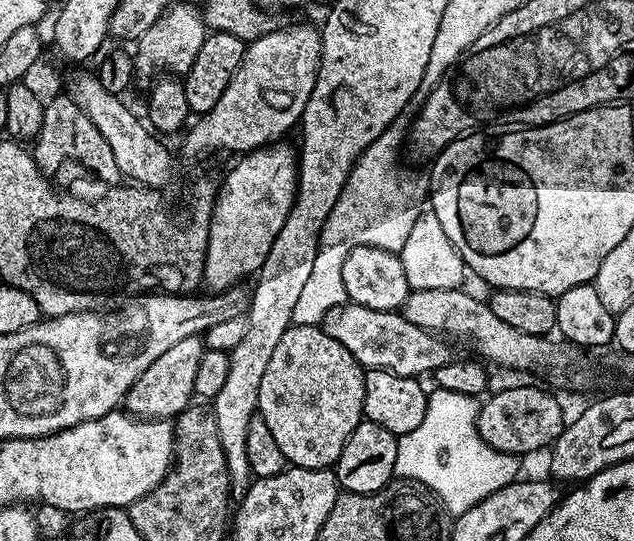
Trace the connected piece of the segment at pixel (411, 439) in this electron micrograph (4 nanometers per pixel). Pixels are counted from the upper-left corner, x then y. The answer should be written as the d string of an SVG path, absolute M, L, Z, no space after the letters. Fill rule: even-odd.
M439 388L433 391L428 394L422 424L414 432L406 432L396 439L395 477L421 482L440 499L440 505L449 514L459 516L486 500L486 496L517 481L521 459L496 449L482 437L478 425L481 403L476 398Z

